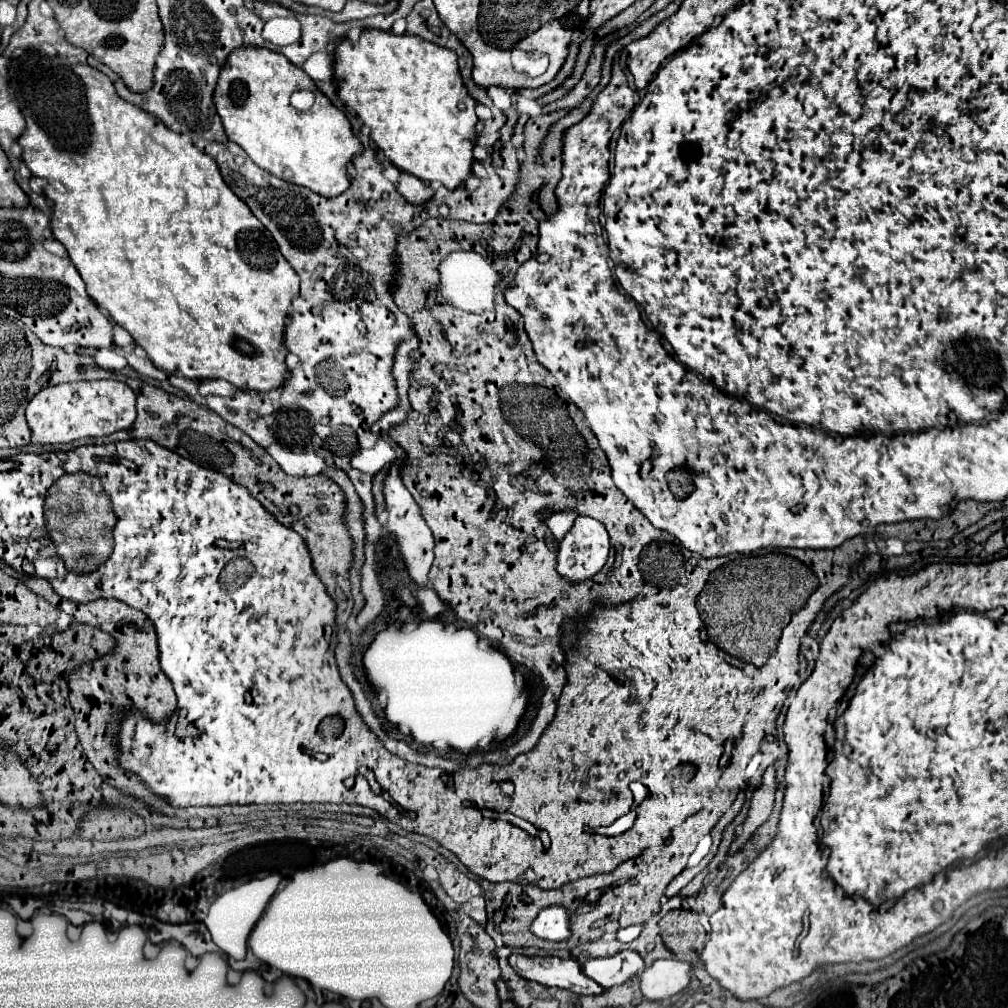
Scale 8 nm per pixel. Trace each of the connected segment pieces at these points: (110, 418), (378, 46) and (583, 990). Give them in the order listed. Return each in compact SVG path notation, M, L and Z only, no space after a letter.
M115 379L61 383L41 389L27 405L27 423L33 431L33 443L71 443L79 437L103 437L129 429L137 417L135 393L129 385Z
M363 29L359 41L343 39L335 47L333 79L341 101L355 109L361 121L371 129L371 139L375 145L397 169L429 183L441 183L447 189L459 187L471 175L471 139L475 137L477 101L467 93L467 87L459 75L455 51L407 33L395 35L381 29Z
M511 955L509 965L525 981L535 981L543 987L559 987L579 995L599 995L603 987L597 987L591 979L581 975L581 965L571 959L559 957L525 957Z

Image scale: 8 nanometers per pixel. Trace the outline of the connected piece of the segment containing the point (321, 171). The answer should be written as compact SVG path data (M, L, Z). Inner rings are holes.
M239 47L221 67L219 81L213 93L213 103L223 121L229 141L241 145L253 163L261 165L265 171L281 177L283 181L305 185L323 197L335 197L349 187L347 163L363 151L361 141L353 135L347 117L317 89L313 79L281 53L273 53L265 47ZM309 89L315 93L315 103L309 111L297 111L291 107L289 97L293 91Z

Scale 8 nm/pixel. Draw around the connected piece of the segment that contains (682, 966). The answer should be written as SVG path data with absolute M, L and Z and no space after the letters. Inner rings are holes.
M657 959L639 975L639 987L647 1001L663 1001L683 993L693 977L693 965L679 959Z

